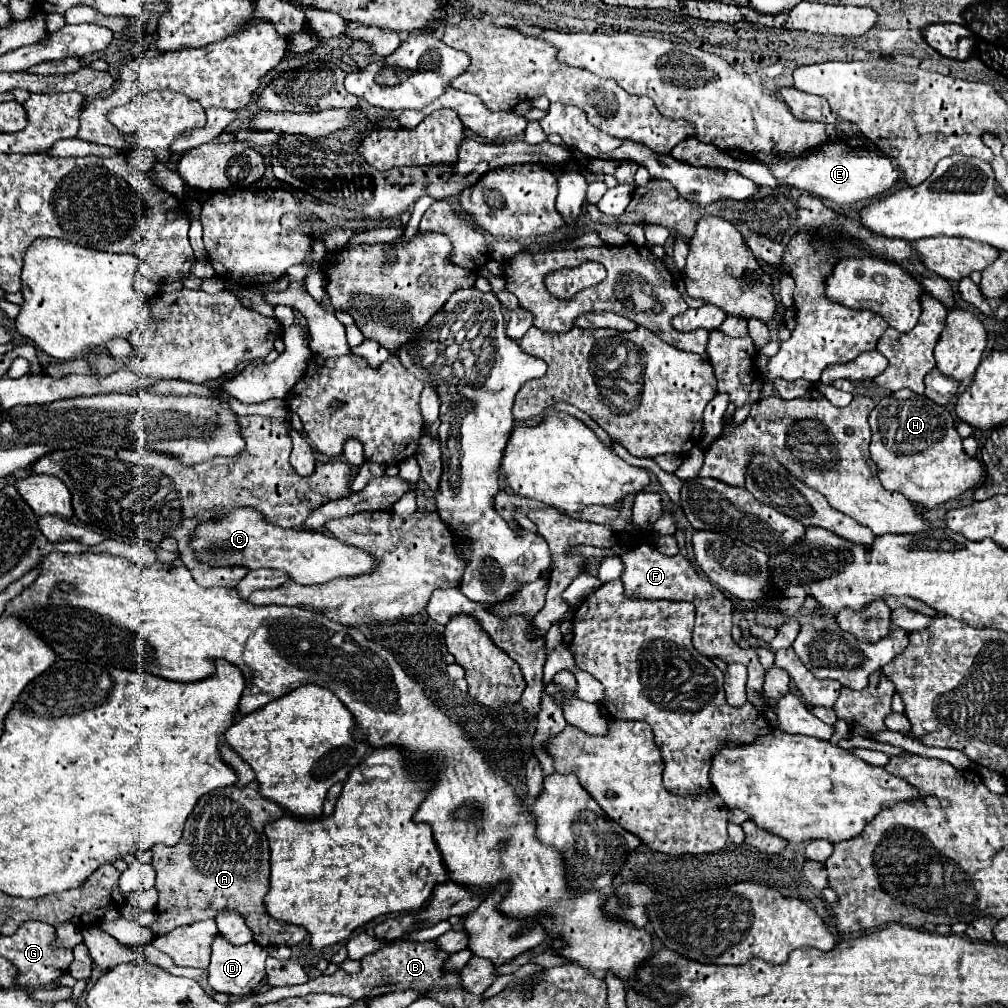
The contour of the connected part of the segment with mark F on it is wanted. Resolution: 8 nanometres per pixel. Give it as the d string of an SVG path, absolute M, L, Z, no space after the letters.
M641 544L627 550L625 554L621 554L623 560L623 586L627 596L631 598L649 598L649 600L687 600L695 604L695 612L697 612L697 622L695 622L695 630L693 630L693 646L697 648L697 652L701 652L703 656L707 656L709 660L719 658L727 664L739 662L745 664L749 670L749 682L747 682L747 696L749 702L753 702L759 710L761 704L767 704L765 698L759 698L759 692L763 690L763 668L757 660L755 650L751 648L741 648L733 638L731 638L731 626L733 626L733 606L731 600L711 582L703 582L699 578L699 574L695 572L695 568L689 564L687 558L683 558L681 554L675 556L665 556L657 550L651 548L649 544Z

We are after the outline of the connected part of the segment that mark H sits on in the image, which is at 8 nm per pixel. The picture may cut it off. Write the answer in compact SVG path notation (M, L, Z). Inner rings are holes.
M905 388L891 392L873 408L869 424L869 456L879 466L881 484L887 490L901 492L915 506L935 508L981 484L985 474L981 460L965 454L953 416L927 396L917 396Z

